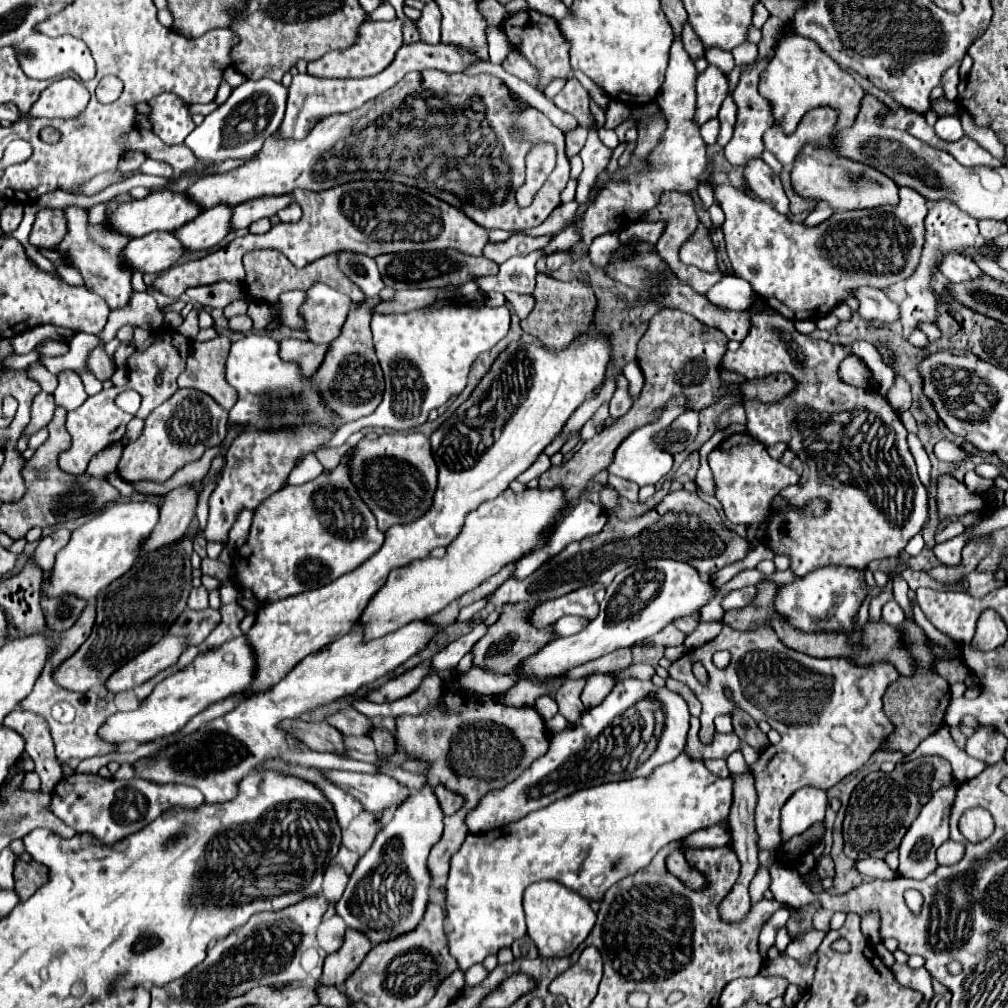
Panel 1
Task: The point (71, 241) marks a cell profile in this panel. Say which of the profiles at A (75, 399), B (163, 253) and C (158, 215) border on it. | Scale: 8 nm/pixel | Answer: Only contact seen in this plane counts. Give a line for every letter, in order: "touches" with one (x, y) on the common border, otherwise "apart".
A: apart
B: touches (119, 258)
C: touches (119, 234)

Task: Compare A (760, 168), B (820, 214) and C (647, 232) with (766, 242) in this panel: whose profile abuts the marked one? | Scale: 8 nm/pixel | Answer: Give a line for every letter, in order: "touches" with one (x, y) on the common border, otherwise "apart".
A: touches (773, 205)
B: touches (820, 222)
C: apart

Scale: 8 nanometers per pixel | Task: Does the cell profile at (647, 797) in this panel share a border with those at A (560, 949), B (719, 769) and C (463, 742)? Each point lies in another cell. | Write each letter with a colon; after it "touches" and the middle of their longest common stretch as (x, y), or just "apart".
A: touches (548, 880)
B: touches (712, 772)
C: touches (455, 851)

